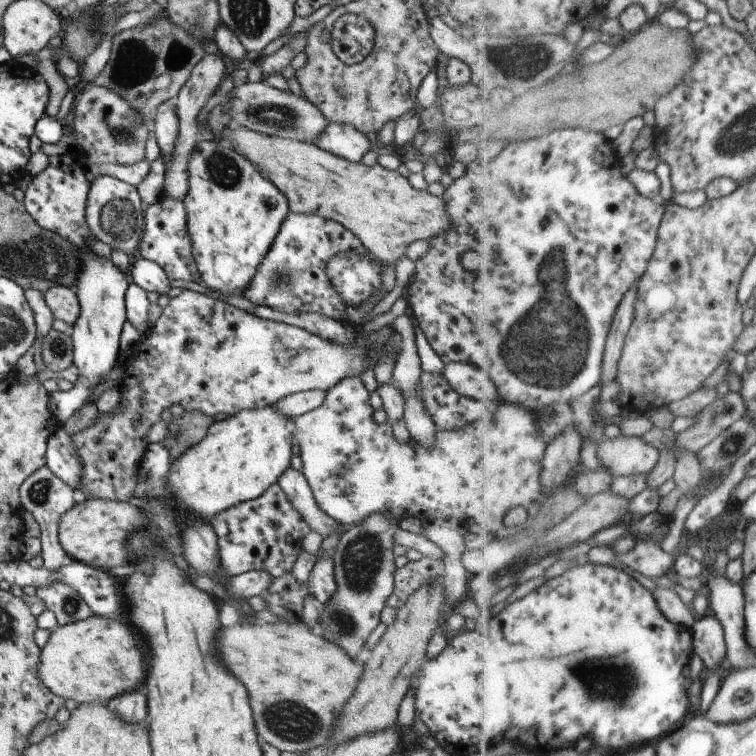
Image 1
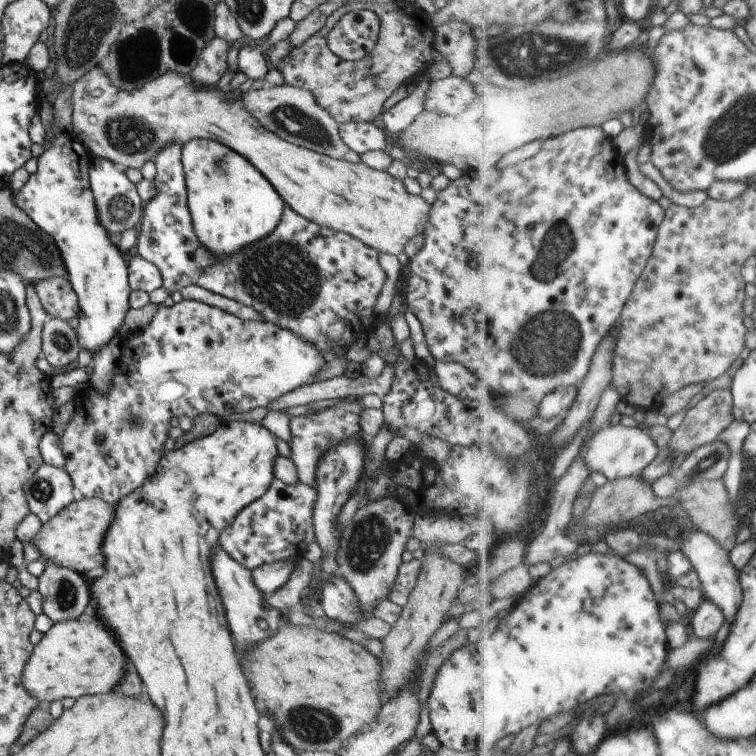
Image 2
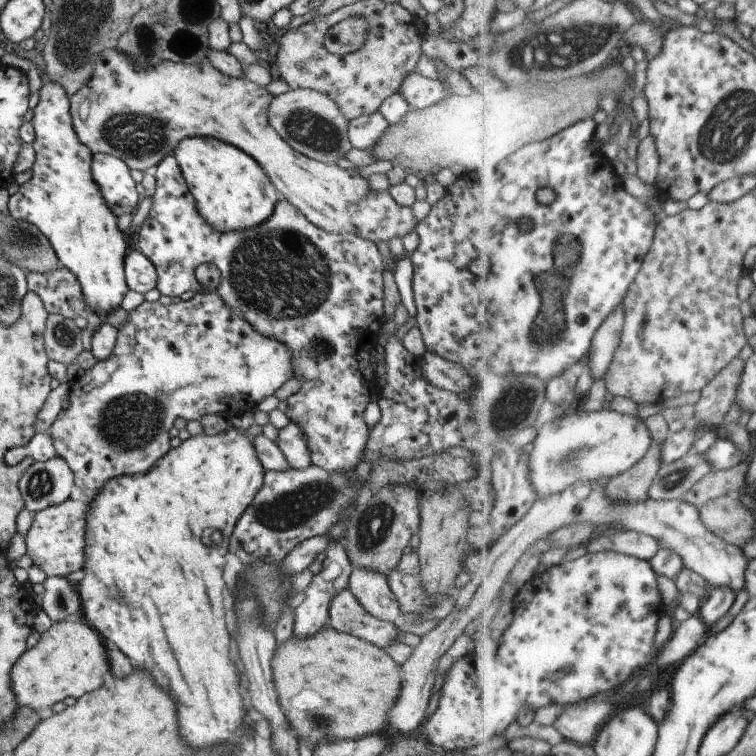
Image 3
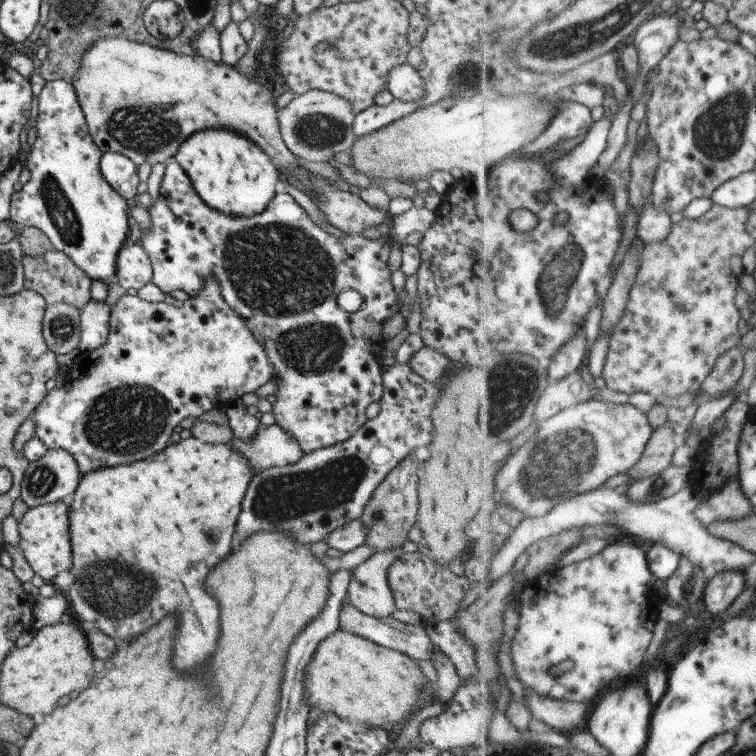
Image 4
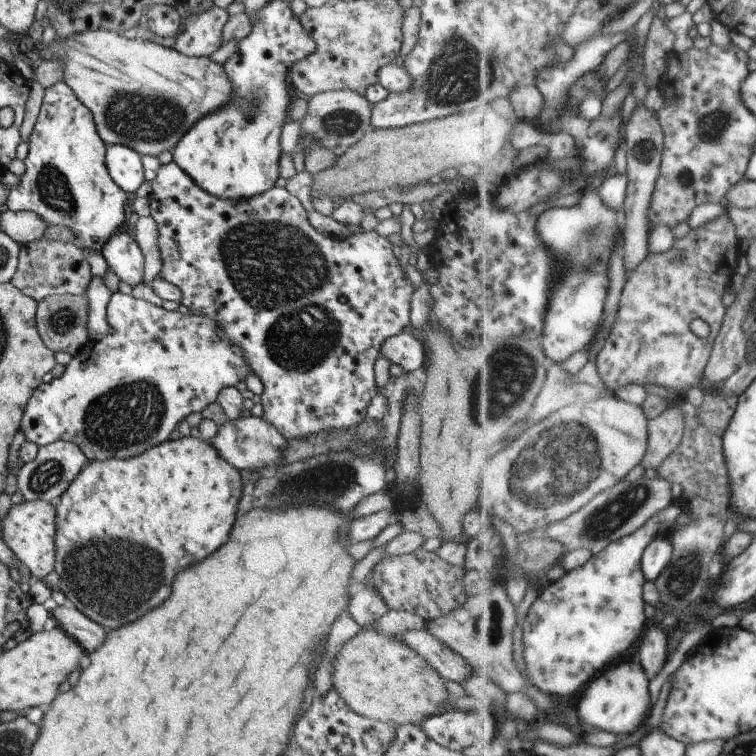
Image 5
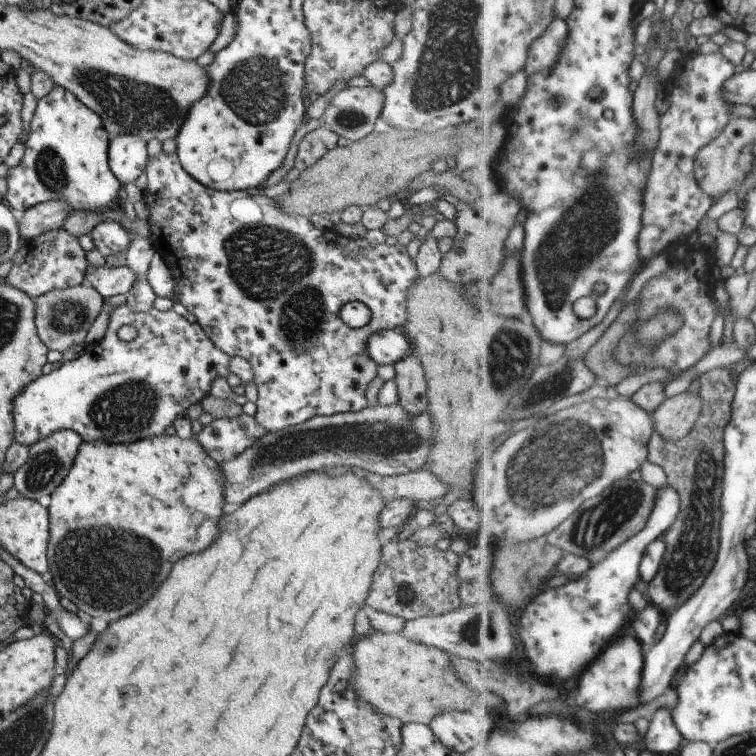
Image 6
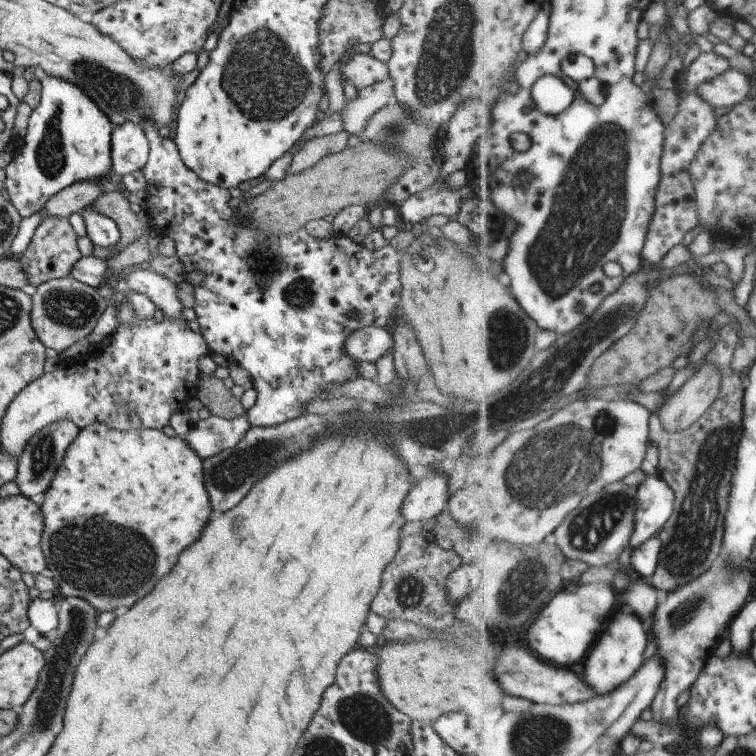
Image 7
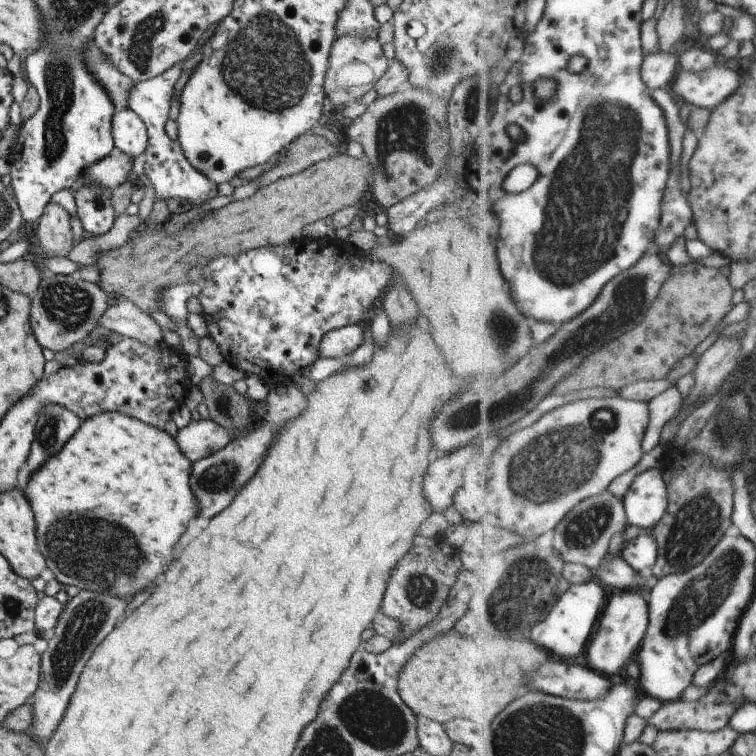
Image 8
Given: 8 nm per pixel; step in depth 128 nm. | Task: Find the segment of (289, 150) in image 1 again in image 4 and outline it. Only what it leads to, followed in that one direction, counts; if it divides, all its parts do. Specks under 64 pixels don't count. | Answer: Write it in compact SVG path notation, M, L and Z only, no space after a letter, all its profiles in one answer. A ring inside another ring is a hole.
M121 34L98 38L84 52L81 68L78 68L71 83L76 90L84 118L88 122L88 132L103 154L106 152L124 154L136 164L136 167L144 162L152 166L163 162L168 163L176 155L180 144L192 134L200 130L210 130L210 128L228 128L252 140L258 148L262 148L262 152L266 152L272 158L272 162L280 173L288 172L288 176L296 178L300 187L304 186L306 190L310 190L314 194L316 206L324 214L326 221L344 232L344 235L359 235L369 228L383 229L390 225L388 221L393 216L388 211L372 208L360 198L357 191L338 190L332 182L300 166L300 158L291 154L282 141L280 124L278 124L278 109L274 104L271 85L250 80L239 73L233 65L211 62L199 55L176 54L166 48L128 40Z

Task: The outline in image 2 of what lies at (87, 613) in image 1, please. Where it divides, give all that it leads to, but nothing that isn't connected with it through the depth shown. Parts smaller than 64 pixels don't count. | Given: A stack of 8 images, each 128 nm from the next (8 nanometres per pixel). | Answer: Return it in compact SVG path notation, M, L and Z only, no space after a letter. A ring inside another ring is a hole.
M42 463L38 470L24 483L24 494L29 506L29 512L36 514L41 522L50 522L60 510L74 501L74 486L65 468L58 468ZM47 562L37 588L43 596L43 613L54 624L77 619L91 602L88 586L81 574Z

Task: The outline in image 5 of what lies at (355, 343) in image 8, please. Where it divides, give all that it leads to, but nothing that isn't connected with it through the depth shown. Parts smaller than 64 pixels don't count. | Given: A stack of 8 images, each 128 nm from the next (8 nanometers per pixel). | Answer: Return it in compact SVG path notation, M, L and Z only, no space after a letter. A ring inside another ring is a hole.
M404 330L401 334L387 339L381 347L382 354L391 364L399 365L405 372L424 374L427 348L410 331Z

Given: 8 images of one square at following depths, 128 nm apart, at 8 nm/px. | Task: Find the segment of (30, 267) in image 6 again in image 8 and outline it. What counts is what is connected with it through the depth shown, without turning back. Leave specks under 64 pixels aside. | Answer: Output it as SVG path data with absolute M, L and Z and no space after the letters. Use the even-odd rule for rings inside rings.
M47 204L42 216L35 223L32 247L36 254L42 254L46 260L56 256L66 257L76 244L73 240L73 228L68 211L60 204Z

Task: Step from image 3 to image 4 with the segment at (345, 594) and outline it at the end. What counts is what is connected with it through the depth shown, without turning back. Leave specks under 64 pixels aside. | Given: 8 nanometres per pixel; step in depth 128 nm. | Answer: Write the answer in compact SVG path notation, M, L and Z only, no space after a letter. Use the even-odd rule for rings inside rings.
M344 603L339 615L339 629L360 636L379 646L400 652L409 658L430 659L434 645L425 632L425 625L411 626L391 617L370 617L359 612L351 603Z

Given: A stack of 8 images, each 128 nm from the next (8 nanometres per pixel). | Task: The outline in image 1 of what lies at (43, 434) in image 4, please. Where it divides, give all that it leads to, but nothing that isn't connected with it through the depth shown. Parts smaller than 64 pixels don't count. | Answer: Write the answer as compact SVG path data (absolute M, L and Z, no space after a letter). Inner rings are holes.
M189 289L171 298L168 306L163 308L160 318L149 327L144 335L132 346L130 358L121 364L124 375L119 389L120 404L116 412L102 414L92 426L70 435L78 458L82 462L82 484L78 486L87 499L110 499L120 502L132 502L140 464L151 445L147 433L159 420L164 409L180 405L188 412L203 412L206 416L216 414L234 416L240 410L260 410L276 404L285 396L306 390L325 390L344 380L346 376L359 376L374 366L377 372L384 365L380 363L382 354L388 354L388 339L382 346L358 350L356 338L348 344L336 344L324 340L303 328L283 322L264 320L247 314L222 300L208 294Z

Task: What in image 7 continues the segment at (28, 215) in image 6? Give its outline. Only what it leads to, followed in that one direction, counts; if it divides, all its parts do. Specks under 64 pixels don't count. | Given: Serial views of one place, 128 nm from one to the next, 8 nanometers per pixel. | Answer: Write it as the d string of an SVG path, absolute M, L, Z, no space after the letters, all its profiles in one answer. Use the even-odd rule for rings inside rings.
M113 170L113 174L104 178L104 181L83 181L58 189L56 194L46 202L46 205L36 213L44 214L39 222L41 223L44 219L68 219L72 214L81 213L101 195L115 191L120 186L121 178Z

